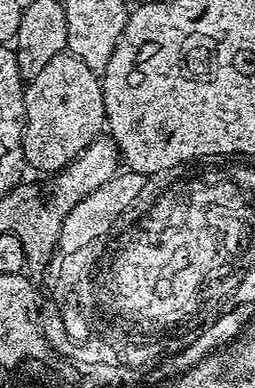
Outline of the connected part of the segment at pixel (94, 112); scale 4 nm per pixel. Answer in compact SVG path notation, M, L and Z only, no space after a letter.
M76 54L53 56L35 79L26 83L23 103L27 113L23 128L23 156L28 167L58 172L68 166L107 125L100 75Z

